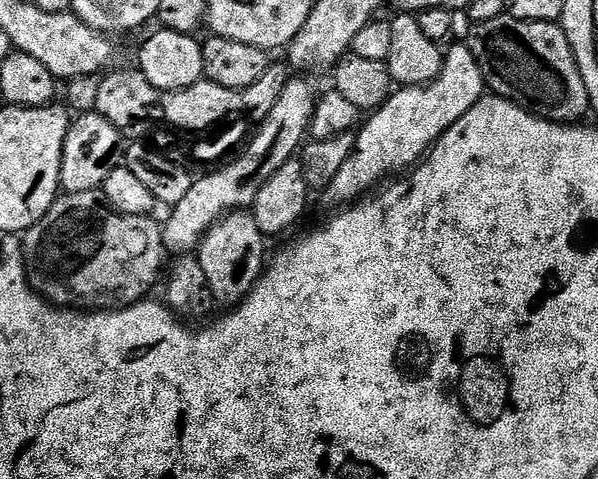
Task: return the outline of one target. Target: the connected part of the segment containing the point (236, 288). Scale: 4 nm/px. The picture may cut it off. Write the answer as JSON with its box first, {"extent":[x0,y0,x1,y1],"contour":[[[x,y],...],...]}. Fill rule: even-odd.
{"extent":[197,210,265,306],"contour":[[[247,210],[228,212],[207,229],[199,242],[197,257],[216,305],[234,306],[251,291],[252,284],[259,280],[265,267],[263,243],[263,232],[257,230],[257,222]]]}

